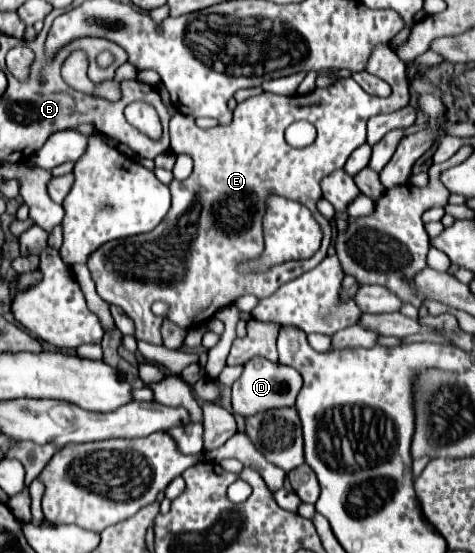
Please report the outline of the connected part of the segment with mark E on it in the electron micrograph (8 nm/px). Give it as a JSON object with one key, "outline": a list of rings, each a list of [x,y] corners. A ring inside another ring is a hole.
{"outline":[[[381,44],[373,50],[373,56],[369,58],[369,64],[367,64],[367,72],[377,72],[377,76],[393,88],[393,94],[387,98],[371,96],[371,94],[365,94],[363,88],[355,80],[339,80],[331,88],[317,88],[305,96],[301,96],[301,94],[277,96],[277,94],[263,92],[261,96],[247,98],[237,104],[233,111],[233,124],[229,124],[229,126],[215,126],[215,128],[203,130],[195,124],[193,116],[185,116],[179,112],[175,116],[171,116],[171,122],[169,122],[170,150],[175,155],[191,156],[193,172],[183,182],[171,182],[173,202],[171,202],[169,214],[149,234],[137,234],[137,236],[107,242],[87,258],[87,268],[91,272],[91,278],[95,280],[97,294],[105,302],[117,304],[119,308],[123,308],[135,320],[135,336],[139,340],[145,340],[149,344],[161,344],[159,328],[161,328],[163,318],[155,316],[151,312],[151,304],[157,300],[161,300],[169,306],[169,310],[167,310],[169,320],[173,320],[175,324],[181,324],[185,328],[191,328],[193,324],[209,320],[209,316],[213,318],[221,306],[235,302],[239,296],[245,296],[245,294],[253,294],[257,298],[271,296],[281,284],[315,268],[327,256],[333,228],[331,228],[331,222],[327,218],[323,218],[315,206],[317,200],[321,198],[321,186],[319,186],[321,178],[325,178],[329,172],[335,172],[337,168],[343,168],[347,158],[351,156],[351,152],[355,148],[359,148],[361,144],[365,144],[367,120],[371,116],[391,114],[409,104],[409,84],[405,78],[405,64],[399,60],[399,56],[395,52],[389,50],[389,46]],[[297,120],[307,120],[317,128],[315,142],[305,148],[293,148],[283,138],[285,128]],[[269,194],[283,194],[285,198],[301,202],[311,210],[311,214],[317,218],[321,232],[323,232],[321,248],[317,250],[317,256],[309,258],[309,260],[289,260],[289,262],[281,262],[265,272],[241,274],[239,264],[243,264],[251,258],[259,258],[263,254],[265,244],[263,244],[261,220],[265,214],[265,200]]]}

